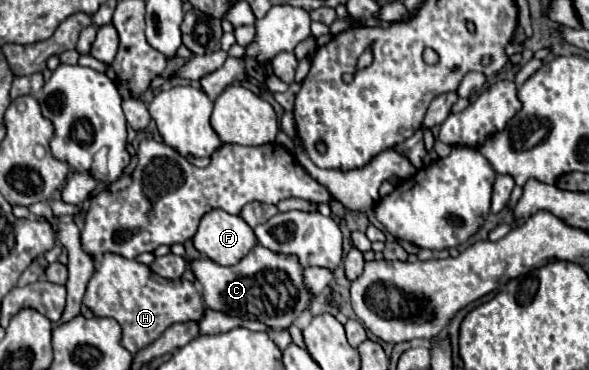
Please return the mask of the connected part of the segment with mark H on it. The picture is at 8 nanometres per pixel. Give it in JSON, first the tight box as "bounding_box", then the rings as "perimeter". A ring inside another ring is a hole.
{"bounding_box":[83,253,205,353],"perimeter":[[[111,253],[103,257],[101,265],[89,279],[83,305],[87,305],[95,317],[113,317],[121,325],[121,345],[129,353],[137,353],[139,349],[159,339],[173,323],[199,321],[205,311],[203,299],[191,281],[163,279],[147,265]]]}

